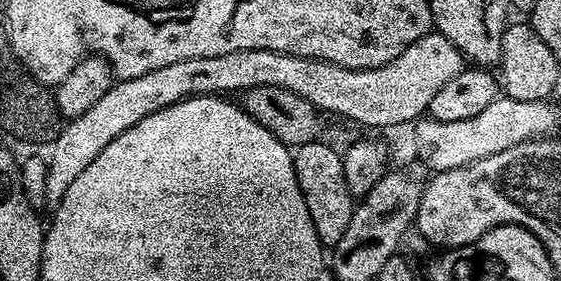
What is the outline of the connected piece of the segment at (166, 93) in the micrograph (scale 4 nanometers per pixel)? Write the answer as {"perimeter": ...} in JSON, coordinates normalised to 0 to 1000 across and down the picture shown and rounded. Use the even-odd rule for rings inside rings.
{"perimeter":[[[775,110],[731,153],[709,210],[695,210],[695,224],[672,246],[619,246],[558,203],[472,174],[403,181],[396,196],[296,224],[296,238],[282,238],[282,253],[260,253],[260,267],[239,281],[209,285],[175,367],[123,427],[102,470],[100,498],[89,520],[93,559],[84,562],[82,719],[93,737],[105,730],[111,694],[125,680],[125,651],[132,651],[132,637],[139,637],[139,623],[146,623],[146,609],[153,609],[153,594],[160,594],[160,580],[168,580],[168,566],[217,480],[217,466],[232,466],[239,438],[253,438],[253,423],[340,345],[421,338],[446,310],[504,310],[508,324],[524,324],[524,338],[538,338],[538,352],[579,406],[601,402],[620,431],[636,431],[663,459],[692,459],[697,445],[720,445],[725,431],[734,438],[754,420],[763,399],[766,352],[774,352],[781,320],[795,310],[795,295],[829,238],[831,210],[816,167]]]}

